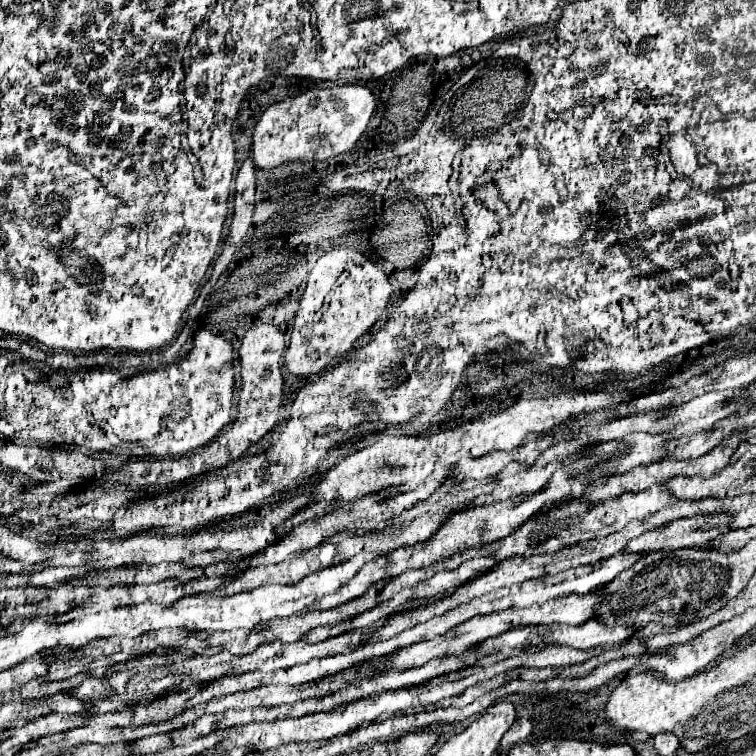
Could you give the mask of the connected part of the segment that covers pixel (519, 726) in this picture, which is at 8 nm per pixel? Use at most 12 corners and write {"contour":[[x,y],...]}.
{"contour":[[520,718],[504,734],[500,754],[524,742],[534,724],[530,718]]}

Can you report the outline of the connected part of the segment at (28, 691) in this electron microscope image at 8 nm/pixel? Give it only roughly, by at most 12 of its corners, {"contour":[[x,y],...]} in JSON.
{"contour":[[45,678],[31,680],[22,689],[22,699],[44,697]]}

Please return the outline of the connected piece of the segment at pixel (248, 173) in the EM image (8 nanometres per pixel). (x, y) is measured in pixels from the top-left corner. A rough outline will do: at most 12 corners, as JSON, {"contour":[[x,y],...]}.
{"contour":[[244,160],[238,172],[246,208],[254,208],[256,176],[252,160]]}

